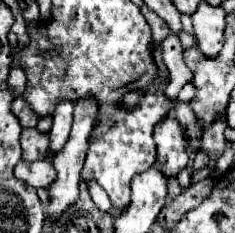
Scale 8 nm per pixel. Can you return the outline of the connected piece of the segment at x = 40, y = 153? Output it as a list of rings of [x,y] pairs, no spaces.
[[[24,128],[20,136],[22,160],[24,162],[36,162],[42,158],[52,160],[52,156],[46,156],[48,144],[50,144],[50,138],[46,134],[40,134],[36,128]]]

